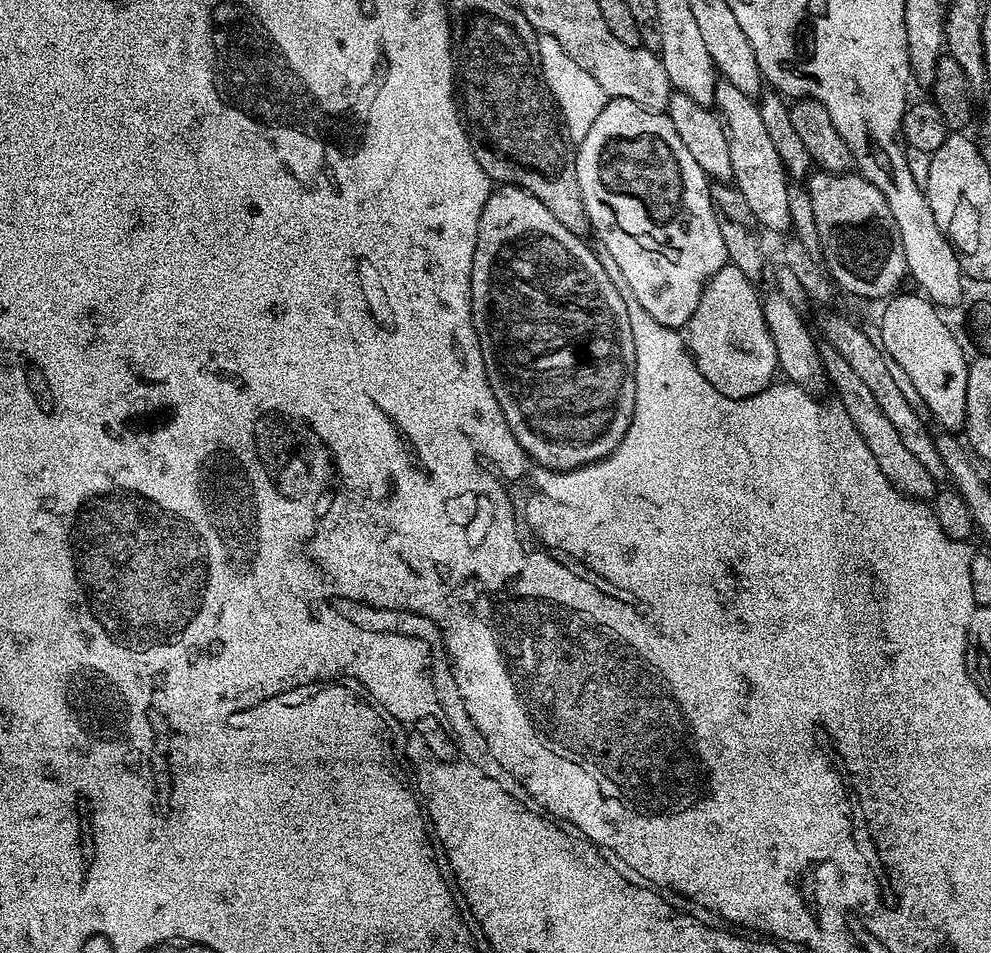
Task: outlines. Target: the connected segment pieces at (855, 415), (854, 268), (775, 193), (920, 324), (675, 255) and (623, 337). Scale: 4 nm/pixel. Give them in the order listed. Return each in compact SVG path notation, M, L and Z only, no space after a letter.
M821 339L818 347L820 361L828 376L828 384L836 391L835 399L850 418L854 430L862 434L862 442L870 446L870 454L874 454L874 462L878 462L882 474L886 474L889 482L904 495L921 502L931 501L938 492L938 480L926 471L905 446L902 446L893 423L887 420L886 414L882 414L882 409L878 407L878 402L874 399L874 393L864 385L862 378L858 378L858 373L852 369L850 362L846 362L846 358L842 358L842 354L838 354L838 350L834 350L834 346L830 346L828 340Z
M852 170L813 171L806 187L814 206L822 264L829 277L852 296L865 296L868 300L891 297L901 287L908 267L894 214L890 214L882 190Z
M723 78L716 81L714 98L714 111L720 117L726 143L730 146L730 166L736 189L742 194L742 198L746 198L750 210L754 210L757 225L765 229L768 227L772 232L787 233L792 227L788 197L790 178L784 171L782 158L778 158L778 150L774 150L774 142L762 122L759 103L753 97L742 94L738 86L732 86Z
M896 294L887 301L884 313L880 316L880 336L878 343L889 361L902 373L903 379L912 383L914 391L920 395L928 412L941 424L941 429L956 434L963 429L966 418L966 378L968 377L969 357L964 357L964 348L956 341L956 336L944 325L937 305L920 294Z
M626 98L609 99L602 114L586 128L586 138L578 141L574 155L591 231L596 231L595 239L618 262L620 280L626 288L628 283L631 299L640 303L649 319L662 322L667 328L683 329L698 308L705 284L728 263L726 242L722 242L710 202L710 177L694 162L690 150L678 138L674 122L665 113L647 112L638 102Z
M513 184L496 186L486 198L486 206L478 222L478 242L472 267L472 321L476 327L476 337L480 339L480 353L484 355L484 373L488 376L488 384L494 390L494 398L498 398L498 406L502 406L502 414L514 438L518 438L529 458L547 468L555 468L558 472L580 468L610 455L622 442L634 414L636 359L634 334L630 334L634 316L628 313L629 301L621 285L612 280L606 270L602 270L602 262L598 262L595 251L591 247L587 248L584 242L581 237L566 230L566 226L562 226L562 222L558 222L558 218L554 218L554 214L550 214L550 210L546 210L538 198L534 198L534 194L516 188Z

